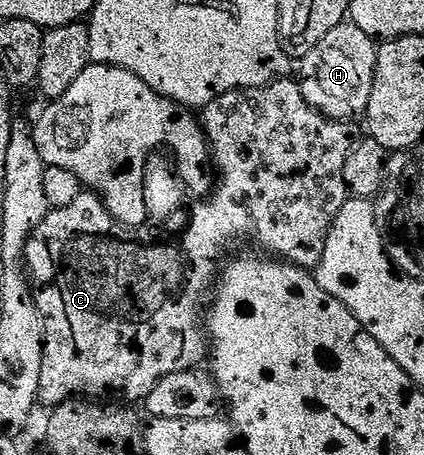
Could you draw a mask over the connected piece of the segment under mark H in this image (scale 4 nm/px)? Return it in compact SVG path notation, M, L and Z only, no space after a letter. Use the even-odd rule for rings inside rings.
M344 19L340 25L333 27L333 31L329 31L329 35L325 35L313 46L304 57L298 58L297 65L299 65L299 74L297 74L297 80L299 82L299 90L301 95L305 99L307 105L312 105L318 113L325 114L326 117L332 119L351 119L354 113L362 114L367 108L367 100L371 94L371 84L373 83L373 75L375 74L375 51L377 45L376 42L371 42L371 37L362 29L359 25L350 25L350 20Z

